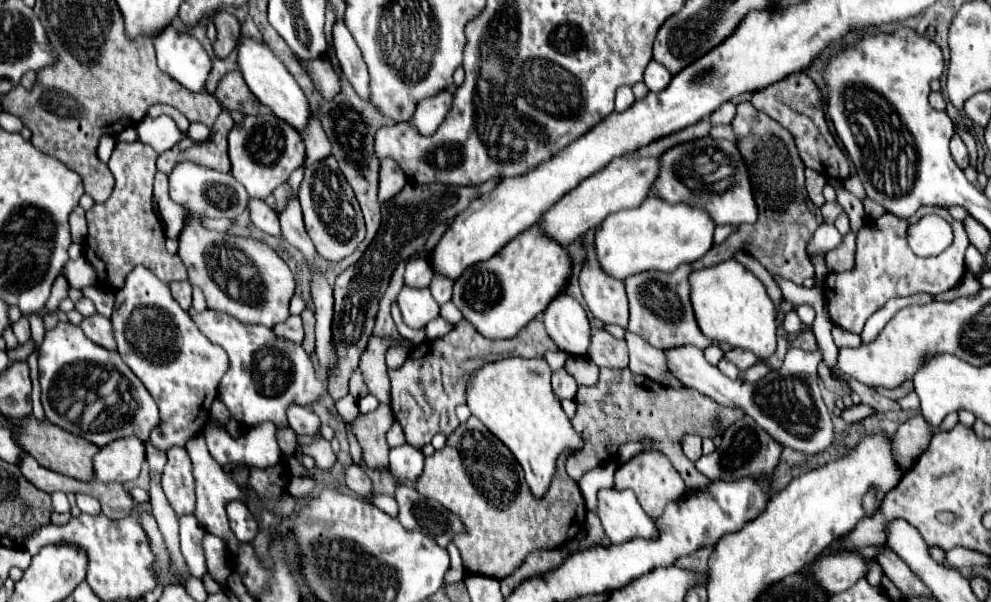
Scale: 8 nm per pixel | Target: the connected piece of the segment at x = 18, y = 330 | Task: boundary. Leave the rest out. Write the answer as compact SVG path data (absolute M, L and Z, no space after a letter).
M25 314L13 324L13 332L15 332L19 344L23 344L23 342L27 342L31 338L31 334L29 334L29 322L27 322L27 316Z

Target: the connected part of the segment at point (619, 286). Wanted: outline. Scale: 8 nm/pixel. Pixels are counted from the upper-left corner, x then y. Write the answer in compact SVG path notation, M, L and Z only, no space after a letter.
M595 228L587 230L579 238L587 252L585 264L579 272L579 286L581 286L583 298L595 318L599 318L605 324L617 324L625 328L629 322L629 300L627 300L625 284L621 280L607 276L599 268L595 260L595 250L593 250L593 234L595 234Z

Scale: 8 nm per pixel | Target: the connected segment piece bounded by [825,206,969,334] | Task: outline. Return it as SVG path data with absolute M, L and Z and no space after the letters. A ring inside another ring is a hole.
M929 206L921 208L917 214L907 220L899 220L893 214L883 214L875 220L867 220L863 228L857 232L857 250L855 250L855 266L847 272L831 274L825 278L825 296L827 308L831 314L833 324L861 334L867 318L877 312L889 298L897 296L911 296L917 292L931 292L941 294L951 290L959 284L965 274L965 250L969 246L969 236L965 232L963 222L955 220L947 208L943 206ZM923 214L939 214L947 218L953 226L955 238L953 244L941 252L939 256L921 258L917 256L907 244L907 229L911 224L917 223Z

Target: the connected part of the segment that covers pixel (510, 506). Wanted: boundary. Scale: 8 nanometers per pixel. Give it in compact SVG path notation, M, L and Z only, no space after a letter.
M471 416L449 434L443 450L435 450L433 456L425 458L425 470L417 478L415 488L461 518L465 532L453 542L461 550L465 570L469 574L503 580L511 576L531 552L559 548L583 530L587 508L577 482L565 472L565 458L567 454L557 460L557 474L547 496L535 500L519 462L507 446Z

